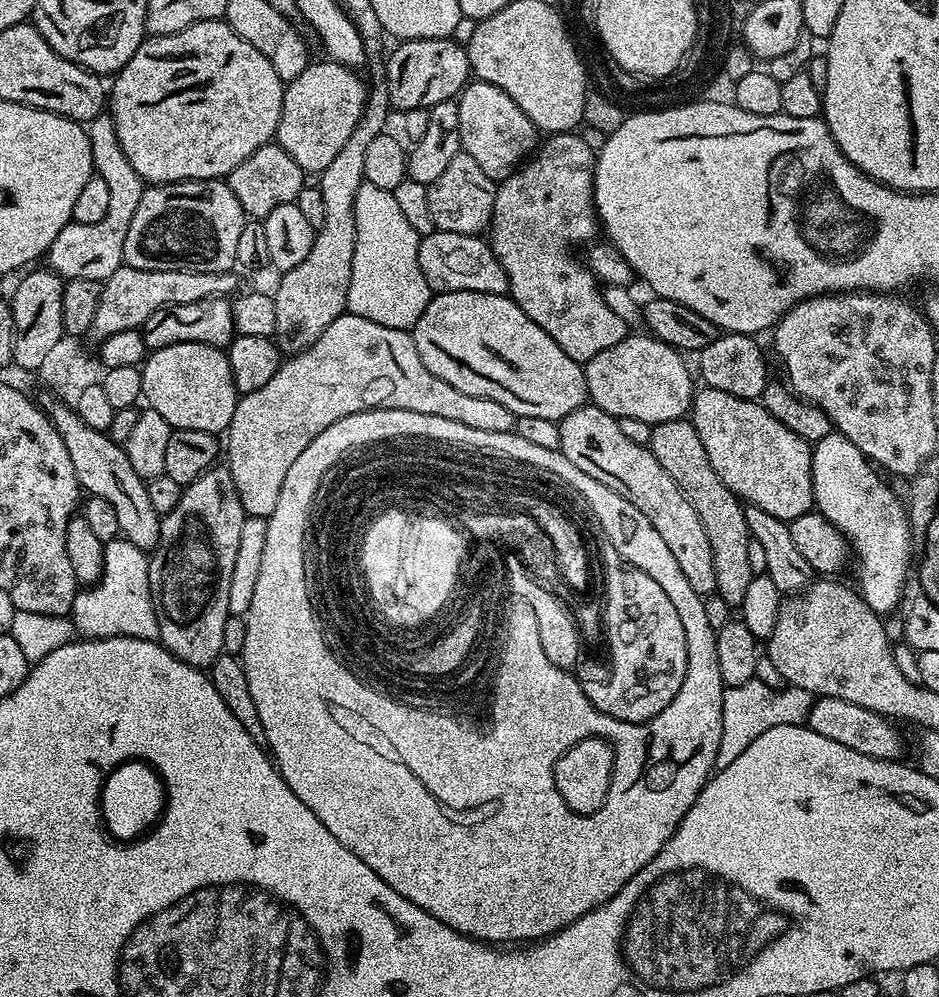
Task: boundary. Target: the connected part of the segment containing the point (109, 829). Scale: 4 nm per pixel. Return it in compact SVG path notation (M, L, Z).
M123 756L110 760L104 767L98 814L101 825L115 843L129 844L131 848L148 844L164 828L168 808L172 808L172 788L168 788L168 776L164 776L164 768L156 760L148 756Z

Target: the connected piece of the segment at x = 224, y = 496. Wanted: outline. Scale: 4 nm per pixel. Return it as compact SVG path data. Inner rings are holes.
M213 466L181 491L178 502L163 513L160 521L160 541L148 556L150 594L158 618L159 643L191 668L207 670L225 651L224 635L230 621L230 577L234 574L234 558L238 555L238 537L242 534L244 519L246 513L232 481L232 471L227 466Z

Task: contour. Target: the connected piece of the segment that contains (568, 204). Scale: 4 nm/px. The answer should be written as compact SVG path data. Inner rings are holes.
M575 131L552 134L545 140L548 141L545 144L543 141L531 158L523 161L515 172L497 183L490 243L502 270L506 270L512 301L531 320L538 322L538 326L542 326L542 330L546 330L546 334L550 334L550 338L554 338L554 342L558 342L558 346L562 346L570 358L587 362L594 358L594 354L602 354L602 350L609 346L618 346L618 342L622 342L630 332L622 318L618 318L618 314L606 306L601 285L592 271L568 253L571 244L597 239L598 217L594 199L597 153L592 152Z

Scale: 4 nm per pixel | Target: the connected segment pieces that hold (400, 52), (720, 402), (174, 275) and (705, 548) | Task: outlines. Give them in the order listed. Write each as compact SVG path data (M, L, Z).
M434 38L433 40L406 40L397 43L392 57L386 60L387 80L389 88L389 102L393 109L401 113L409 112L415 108L431 110L438 102L456 100L464 91L470 80L472 67L468 61L468 50L463 43L455 44L455 39Z
M707 386L701 389L693 395L690 419L694 430L698 430L698 438L702 438L702 447L706 449L706 458L710 458L710 466L714 466L714 474L718 474L718 478L722 478L722 482L726 482L729 490L745 505L774 514L779 520L791 522L813 511L812 444L798 438L794 430L786 430L786 426L782 426L782 422L778 422L778 418L757 401L734 398L734 394Z
M121 266L102 284L102 298L98 314L94 314L91 335L103 338L118 334L118 330L139 329L154 314L154 310L166 304L198 302L211 296L231 297L237 291L232 272L187 272L186 270L138 270Z
M585 406L566 414L566 418L559 421L560 450L582 474L590 474L602 486L610 486L614 494L622 494L626 502L630 502L646 518L650 518L650 526L662 534L666 546L674 554L678 567L686 578L690 578L690 586L699 596L705 598L716 591L714 582L714 554L710 550L710 542L706 538L706 530L702 530L702 522L698 522L698 514L694 514L694 506L678 490L678 482L662 470L658 458L654 458L651 448L630 442L622 429L618 427L616 417L606 414L606 410L595 406Z

